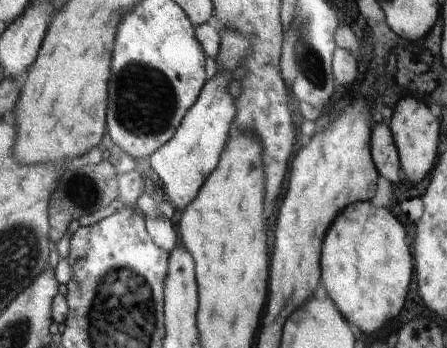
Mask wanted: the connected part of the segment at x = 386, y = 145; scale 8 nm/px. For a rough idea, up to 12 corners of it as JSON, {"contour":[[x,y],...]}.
{"contour":[[376,123],[371,154],[379,175],[390,183],[403,171],[389,126]]}

